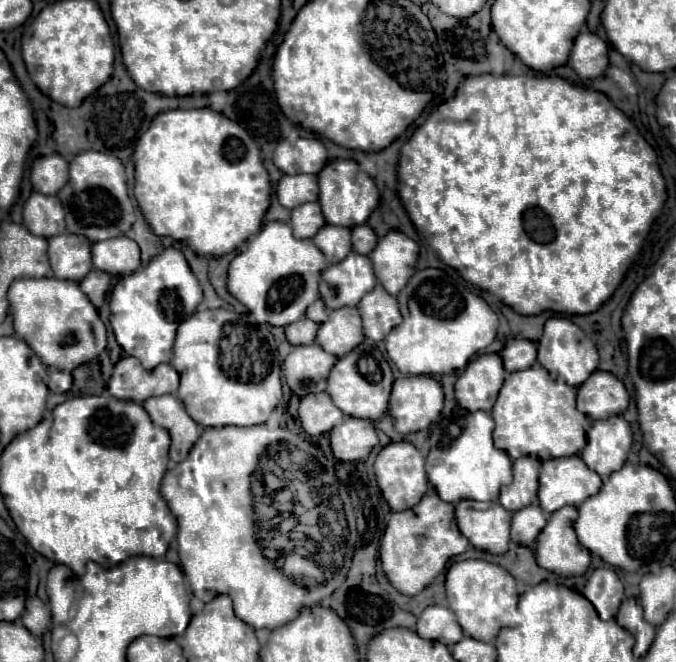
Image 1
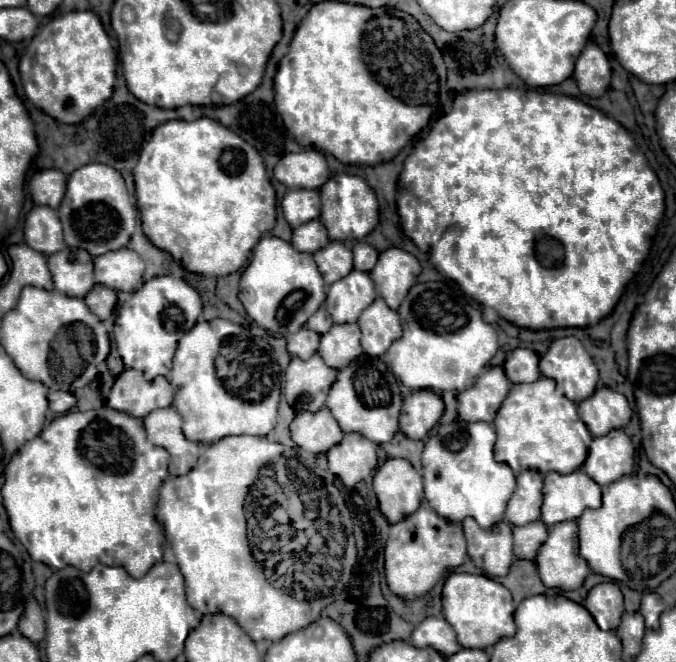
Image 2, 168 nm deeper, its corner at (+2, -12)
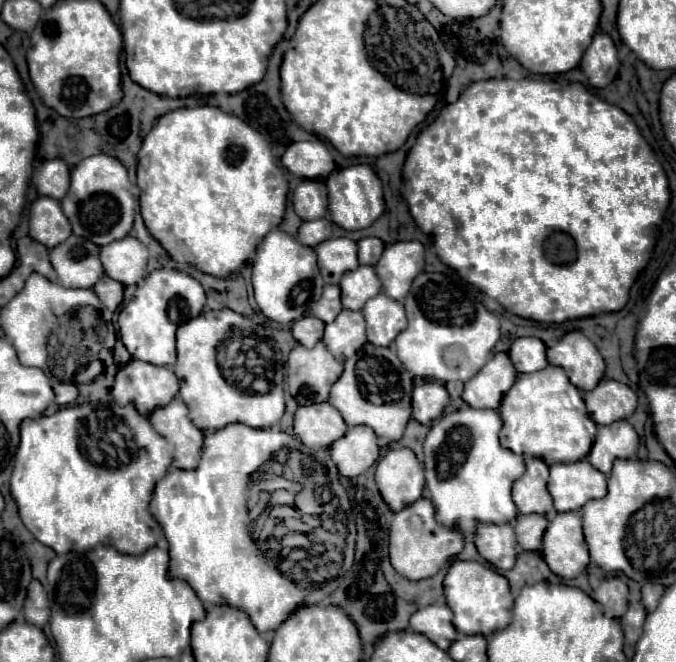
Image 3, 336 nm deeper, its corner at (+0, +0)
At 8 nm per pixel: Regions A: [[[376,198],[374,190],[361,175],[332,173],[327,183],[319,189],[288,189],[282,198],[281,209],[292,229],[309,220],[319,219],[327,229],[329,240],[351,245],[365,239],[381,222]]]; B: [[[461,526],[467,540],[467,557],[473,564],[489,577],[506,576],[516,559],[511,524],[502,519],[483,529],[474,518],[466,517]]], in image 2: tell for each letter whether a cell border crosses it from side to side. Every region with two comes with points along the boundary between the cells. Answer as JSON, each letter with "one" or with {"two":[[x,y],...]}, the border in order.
{"A":{"two":[[319,189],[320,204],[319,218]]},"B":"one"}

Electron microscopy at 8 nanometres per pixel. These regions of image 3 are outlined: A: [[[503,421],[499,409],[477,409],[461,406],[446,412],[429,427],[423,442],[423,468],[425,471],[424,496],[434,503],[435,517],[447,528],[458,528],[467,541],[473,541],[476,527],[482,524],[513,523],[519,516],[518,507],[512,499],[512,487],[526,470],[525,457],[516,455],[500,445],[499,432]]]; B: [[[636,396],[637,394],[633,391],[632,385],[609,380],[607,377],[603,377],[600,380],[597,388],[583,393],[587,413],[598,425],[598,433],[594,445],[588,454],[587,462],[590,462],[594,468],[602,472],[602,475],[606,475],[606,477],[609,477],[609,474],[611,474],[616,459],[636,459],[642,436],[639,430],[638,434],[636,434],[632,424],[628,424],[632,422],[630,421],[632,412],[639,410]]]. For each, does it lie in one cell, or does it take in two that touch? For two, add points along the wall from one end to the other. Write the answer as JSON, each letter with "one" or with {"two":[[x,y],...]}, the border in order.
{"A":"one","B":{"two":[[629,420],[626,418],[618,419],[612,423],[598,425]]}}

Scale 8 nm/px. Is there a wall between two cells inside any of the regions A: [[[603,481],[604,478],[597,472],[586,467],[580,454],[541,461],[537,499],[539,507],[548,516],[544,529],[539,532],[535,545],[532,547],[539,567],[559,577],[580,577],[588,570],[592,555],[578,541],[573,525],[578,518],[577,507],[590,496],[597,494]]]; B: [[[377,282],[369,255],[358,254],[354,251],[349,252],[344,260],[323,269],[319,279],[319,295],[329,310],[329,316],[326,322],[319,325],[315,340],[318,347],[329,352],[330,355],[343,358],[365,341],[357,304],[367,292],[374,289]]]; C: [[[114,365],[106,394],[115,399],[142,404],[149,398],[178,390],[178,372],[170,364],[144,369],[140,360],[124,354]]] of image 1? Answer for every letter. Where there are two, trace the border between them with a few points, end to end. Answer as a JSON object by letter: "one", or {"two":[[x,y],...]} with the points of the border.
{"A":{"two":[[576,507],[568,504],[548,515]]},"B":{"two":[[356,307],[337,307],[329,311]]},"C":"one"}

